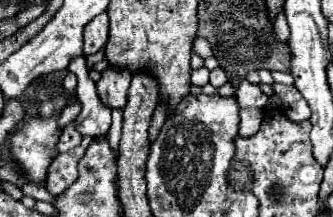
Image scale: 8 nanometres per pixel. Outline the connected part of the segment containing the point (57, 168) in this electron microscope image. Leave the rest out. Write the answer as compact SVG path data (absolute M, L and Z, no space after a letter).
M84 136L77 148L55 156L45 180L49 194L57 196L61 194L61 190L67 190L73 184L73 180L77 180L77 162L81 160L81 154L85 152L85 146L89 146L91 140L93 140L92 137Z

